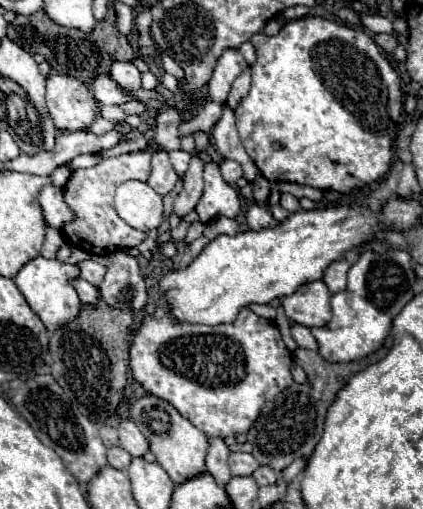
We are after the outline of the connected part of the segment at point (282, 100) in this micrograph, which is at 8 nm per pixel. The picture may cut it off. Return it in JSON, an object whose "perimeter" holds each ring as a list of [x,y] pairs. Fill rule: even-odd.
{"perimeter":[[[302,17],[302,19],[294,19],[288,21],[278,35],[264,35],[264,33],[256,33],[250,43],[256,49],[256,61],[252,65],[252,87],[248,91],[248,95],[242,99],[242,105],[238,105],[238,109],[234,111],[236,115],[236,125],[238,125],[238,133],[242,139],[242,145],[246,147],[246,153],[252,157],[252,161],[258,165],[260,173],[268,179],[268,181],[276,181],[276,183],[300,183],[300,185],[310,185],[322,191],[338,191],[338,193],[350,193],[356,187],[364,187],[372,181],[378,181],[386,175],[386,171],[390,169],[392,163],[392,141],[396,135],[396,121],[402,115],[402,91],[400,91],[400,79],[396,75],[396,71],[392,69],[390,61],[386,59],[384,53],[378,51],[378,45],[372,41],[372,37],[364,31],[364,29],[352,29],[346,25],[338,25],[336,21],[330,19],[322,19],[322,17]]]}

